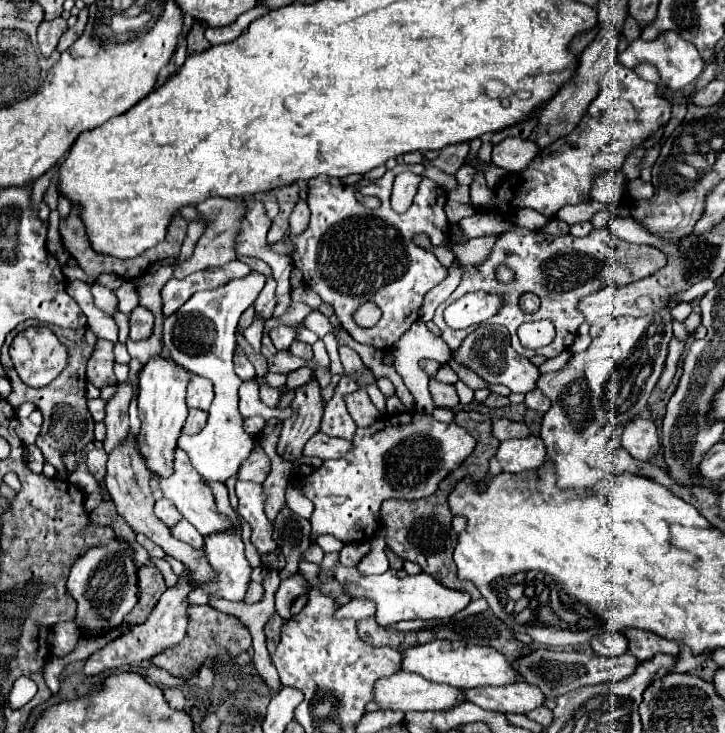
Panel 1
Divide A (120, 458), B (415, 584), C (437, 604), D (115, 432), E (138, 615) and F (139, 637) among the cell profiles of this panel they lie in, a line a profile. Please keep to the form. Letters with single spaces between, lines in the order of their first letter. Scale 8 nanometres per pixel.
A
B C
D
E
F

